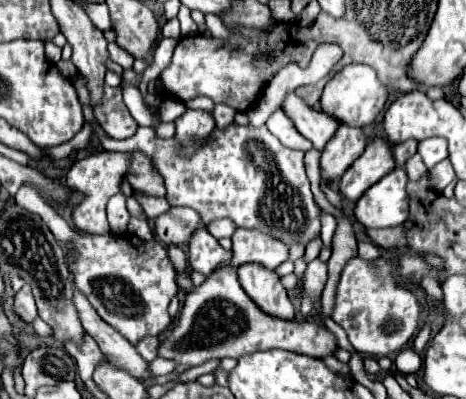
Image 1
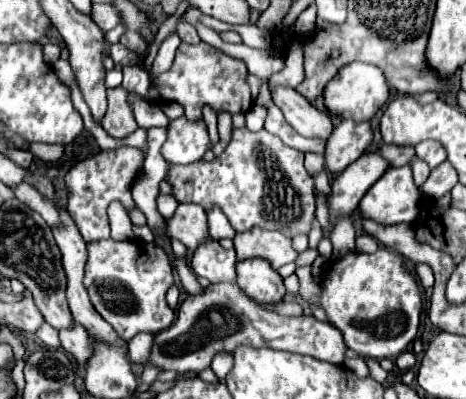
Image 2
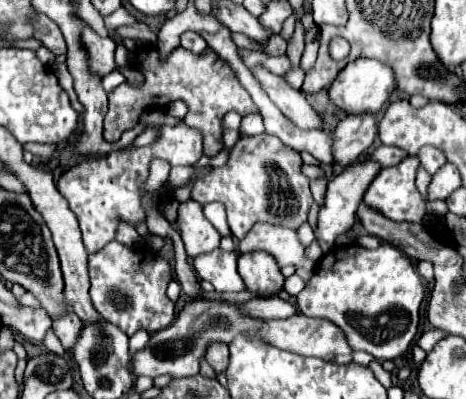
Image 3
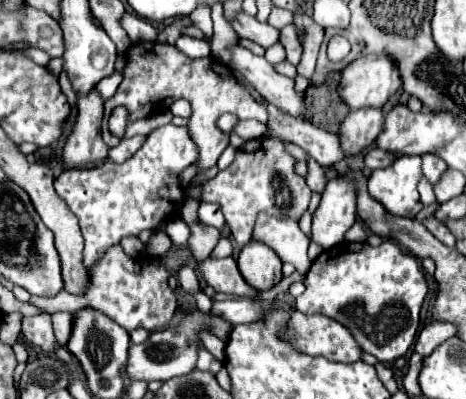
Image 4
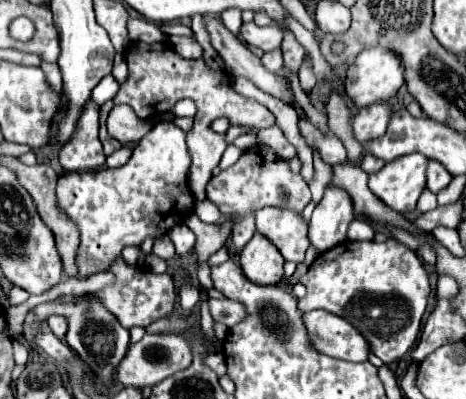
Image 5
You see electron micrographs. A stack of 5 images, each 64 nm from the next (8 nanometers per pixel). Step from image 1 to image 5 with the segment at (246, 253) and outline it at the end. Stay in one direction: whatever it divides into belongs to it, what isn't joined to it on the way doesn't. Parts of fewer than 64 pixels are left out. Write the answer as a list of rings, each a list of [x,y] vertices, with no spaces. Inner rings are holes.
[[[262,208],[254,214],[256,230],[262,232],[276,244],[284,260],[302,262],[308,250],[308,222],[302,212],[294,212],[288,208]]]

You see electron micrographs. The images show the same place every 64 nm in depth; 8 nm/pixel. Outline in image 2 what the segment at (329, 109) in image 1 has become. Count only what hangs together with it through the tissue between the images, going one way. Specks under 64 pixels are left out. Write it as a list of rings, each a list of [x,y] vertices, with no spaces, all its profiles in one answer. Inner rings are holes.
[[[350,62],[338,70],[338,74],[324,88],[324,104],[332,116],[352,118],[352,120],[370,120],[388,100],[390,86],[384,72],[368,62]]]

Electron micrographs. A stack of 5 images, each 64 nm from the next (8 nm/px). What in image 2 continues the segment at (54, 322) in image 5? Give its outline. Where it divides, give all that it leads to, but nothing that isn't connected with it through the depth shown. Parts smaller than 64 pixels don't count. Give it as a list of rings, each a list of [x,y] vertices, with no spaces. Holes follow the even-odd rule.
[[[74,322],[72,328],[60,328],[60,342],[62,342],[62,348],[74,354],[74,358],[80,364],[86,362],[86,358],[90,356],[92,346],[88,344],[88,332],[80,322]]]

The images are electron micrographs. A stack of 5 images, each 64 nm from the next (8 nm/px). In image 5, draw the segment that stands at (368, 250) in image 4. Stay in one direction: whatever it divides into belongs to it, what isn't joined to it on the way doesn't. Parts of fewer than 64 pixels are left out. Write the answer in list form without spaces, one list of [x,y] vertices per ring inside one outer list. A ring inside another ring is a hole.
[[[390,238],[386,242],[350,242],[338,244],[336,248],[320,254],[308,272],[300,276],[300,284],[306,286],[306,296],[300,300],[300,310],[328,310],[338,316],[346,316],[348,322],[356,324],[364,336],[368,336],[368,342],[372,344],[372,352],[384,362],[390,364],[398,358],[402,358],[418,340],[420,334],[420,322],[426,312],[428,294],[430,294],[430,282],[428,272],[422,264],[422,260],[412,252],[408,246],[400,244],[398,240]]]

